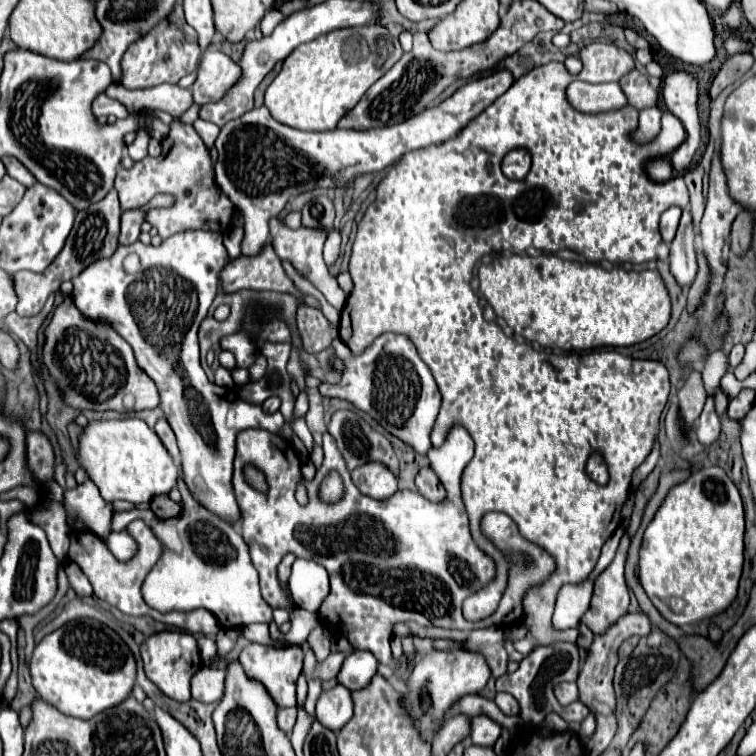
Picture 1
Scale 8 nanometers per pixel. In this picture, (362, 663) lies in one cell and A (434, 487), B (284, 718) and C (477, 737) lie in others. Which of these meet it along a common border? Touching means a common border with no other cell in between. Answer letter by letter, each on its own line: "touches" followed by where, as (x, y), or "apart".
A: apart
B: apart
C: apart

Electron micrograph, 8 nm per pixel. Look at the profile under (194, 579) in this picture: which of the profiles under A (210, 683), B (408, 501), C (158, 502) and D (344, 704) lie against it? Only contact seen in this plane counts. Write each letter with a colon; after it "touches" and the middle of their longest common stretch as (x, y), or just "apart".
A: apart
B: touches (255, 569)
C: touches (166, 518)
D: apart

